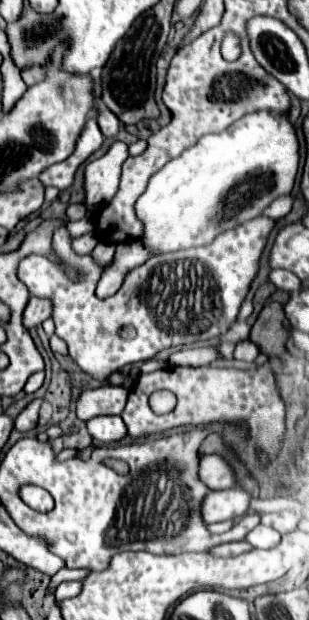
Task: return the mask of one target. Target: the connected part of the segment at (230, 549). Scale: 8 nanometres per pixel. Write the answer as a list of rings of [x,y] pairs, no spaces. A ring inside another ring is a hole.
[[[240,541],[240,543],[226,543],[226,545],[220,545],[220,547],[214,547],[212,551],[216,551],[218,555],[238,555],[238,553],[244,553],[252,549],[246,541]]]

